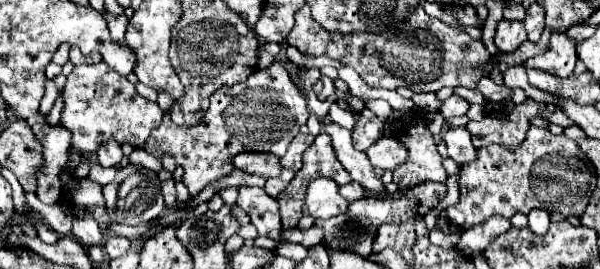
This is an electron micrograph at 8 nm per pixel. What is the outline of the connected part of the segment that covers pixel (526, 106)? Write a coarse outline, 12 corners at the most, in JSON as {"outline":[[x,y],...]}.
{"outline":[[527,98],[508,122],[487,114],[468,122],[474,148],[514,148],[546,104]]}

